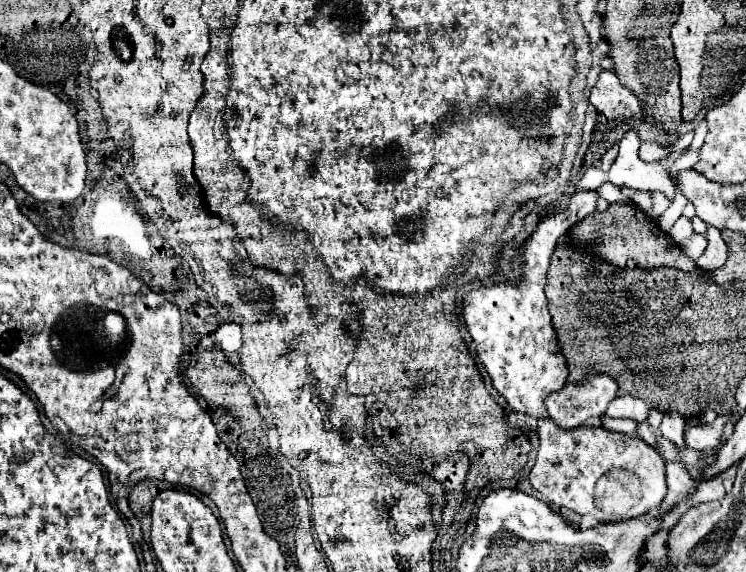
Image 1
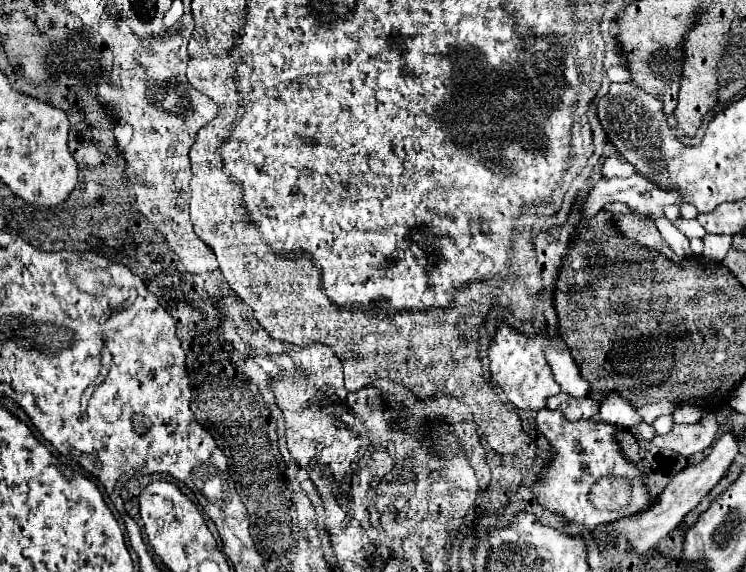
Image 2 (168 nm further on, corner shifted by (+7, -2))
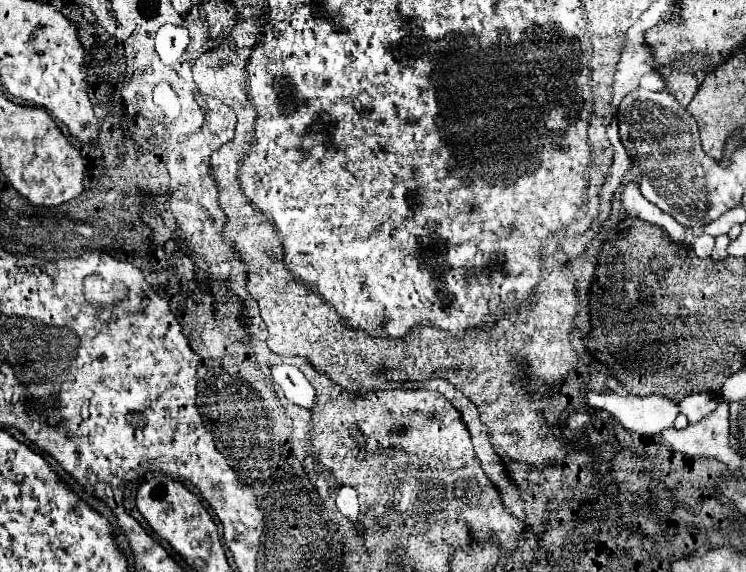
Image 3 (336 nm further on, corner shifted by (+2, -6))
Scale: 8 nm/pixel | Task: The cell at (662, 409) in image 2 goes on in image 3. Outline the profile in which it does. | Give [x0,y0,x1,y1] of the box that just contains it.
[680,393,720,423]

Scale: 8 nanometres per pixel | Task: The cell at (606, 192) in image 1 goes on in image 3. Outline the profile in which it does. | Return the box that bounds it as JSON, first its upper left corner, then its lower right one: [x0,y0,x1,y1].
[712,235,728,261]

